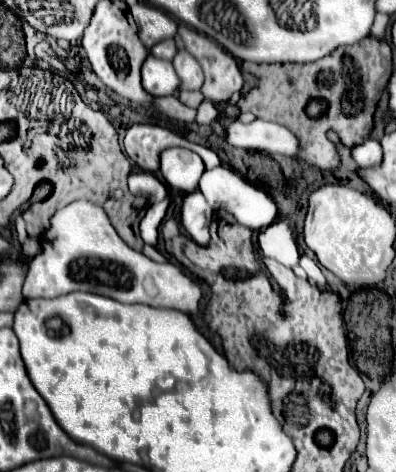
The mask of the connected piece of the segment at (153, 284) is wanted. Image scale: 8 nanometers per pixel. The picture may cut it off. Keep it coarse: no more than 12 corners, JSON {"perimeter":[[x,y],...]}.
{"perimeter":[[89,200],[57,210],[25,298],[93,292],[193,314],[201,290]]}

